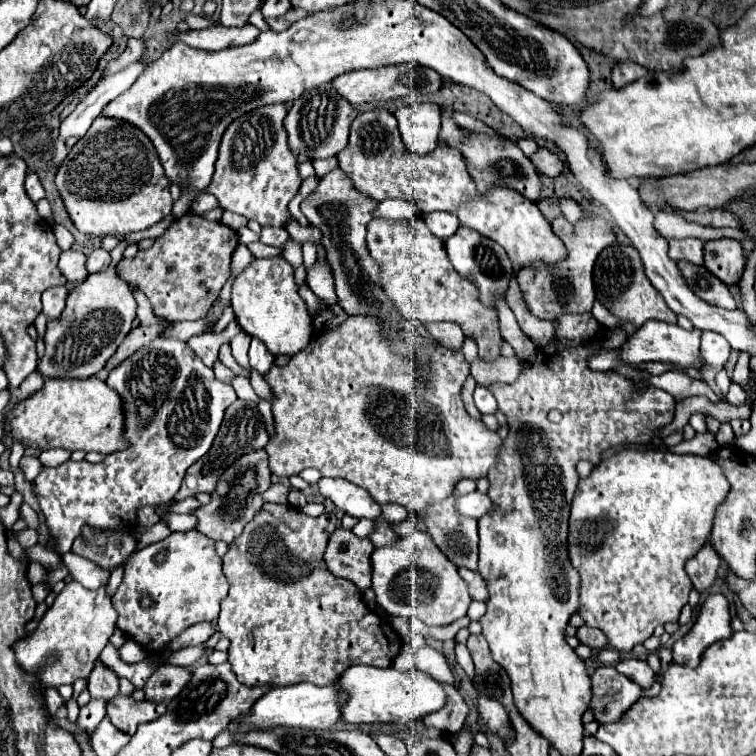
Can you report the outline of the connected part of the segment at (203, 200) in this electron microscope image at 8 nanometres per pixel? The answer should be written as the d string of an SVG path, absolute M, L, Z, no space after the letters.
M206 191L206 193L202 193L202 197L196 199L196 203L192 205L192 211L198 213L198 215L202 215L202 213L206 213L206 211L210 211L210 209L216 209L216 207L218 207L216 197Z

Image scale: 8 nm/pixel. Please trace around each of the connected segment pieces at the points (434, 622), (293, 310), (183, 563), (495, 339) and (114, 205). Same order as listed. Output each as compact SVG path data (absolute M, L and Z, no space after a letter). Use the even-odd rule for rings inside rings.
M414 529L412 535L398 537L398 541L394 545L374 549L372 567L374 567L372 589L376 591L378 605L390 615L418 617L420 621L424 621L430 627L440 627L440 625L450 625L456 619L464 617L468 611L468 605L472 601L472 597L468 593L468 583L458 575L456 565L434 545L434 541L426 533L422 533L418 529Z
M268 257L254 259L234 281L232 307L236 321L250 337L260 339L272 355L296 355L308 347L312 339L312 315L298 295L294 269L286 259Z
M198 531L172 533L164 541L152 543L142 551L136 551L126 563L124 579L114 595L114 607L118 611L116 627L130 639L142 645L150 653L162 653L172 639L184 629L200 621L216 621L220 613L220 601L228 595L228 579L222 571L222 559L216 553L216 543Z
M420 217L404 219L404 221L370 221L368 227L368 249L370 255L380 263L380 279L386 293L392 297L396 309L408 319L418 319L420 323L436 323L436 321L454 321L462 327L464 335L474 339L478 345L478 355L484 361L498 359L502 335L498 311L486 307L480 301L478 287L472 281L466 281L450 263L444 243L434 237L426 223ZM412 277L416 297L406 299L406 279Z
M96 117L86 135L68 151L68 157L56 171L56 187L74 225L78 231L88 235L122 237L126 233L144 231L172 215L174 201L170 195L170 181L154 153L154 145L150 145L150 139L140 129L134 129L134 125L126 125L124 121L114 121L110 117Z

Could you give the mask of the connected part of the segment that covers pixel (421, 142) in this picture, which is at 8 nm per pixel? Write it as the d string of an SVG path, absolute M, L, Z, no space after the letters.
M432 103L404 105L396 113L402 139L412 155L428 155L436 149L440 129L440 107Z

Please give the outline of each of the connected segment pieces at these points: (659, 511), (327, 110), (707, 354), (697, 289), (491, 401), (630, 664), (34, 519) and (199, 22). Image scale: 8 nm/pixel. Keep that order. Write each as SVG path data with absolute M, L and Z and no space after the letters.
M655 447L624 449L602 459L600 465L578 483L570 511L568 551L572 565L582 577L580 615L586 625L606 633L612 649L632 651L634 645L644 643L654 633L654 627L678 621L692 591L692 581L684 565L706 545L714 513L718 505L724 503L728 491L730 483L712 457L676 455Z
M324 83L320 87L304 91L302 97L294 101L292 109L284 119L290 149L296 153L308 155L312 161L334 157L338 151L346 147L348 129L350 129L350 123L356 119L356 115L358 115L358 109L350 105L340 93L336 93L332 83Z
M712 331L702 333L702 343L700 343L700 361L702 365L724 365L730 357L730 343Z
M684 261L678 263L678 267L682 269L682 275L686 277L686 283L690 285L690 289L700 299L704 299L710 305L724 307L724 309L736 309L738 307L736 301L734 301L734 297L730 295L728 287L718 277L714 277L708 269L686 265Z
M478 385L476 391L474 391L474 403L476 403L476 407L480 409L480 413L494 413L494 411L498 409L496 399L494 399L494 395L490 393L490 389L486 389L486 387L482 387L482 385Z
M624 659L616 663L616 669L626 675L628 679L632 679L634 683L638 683L642 689L650 689L652 683L656 681L656 673L652 671L652 667L646 661L640 659Z
M22 505L20 507L20 513L22 513L22 517L26 519L26 523L28 523L28 527L32 527L32 529L38 529L38 525L40 525L40 519L38 519L38 513L30 507L30 505Z
M188 13L188 15L186 15L186 23L188 23L192 29L202 29L202 27L212 27L212 25L216 25L218 21L212 19L212 17L204 17L204 15Z

